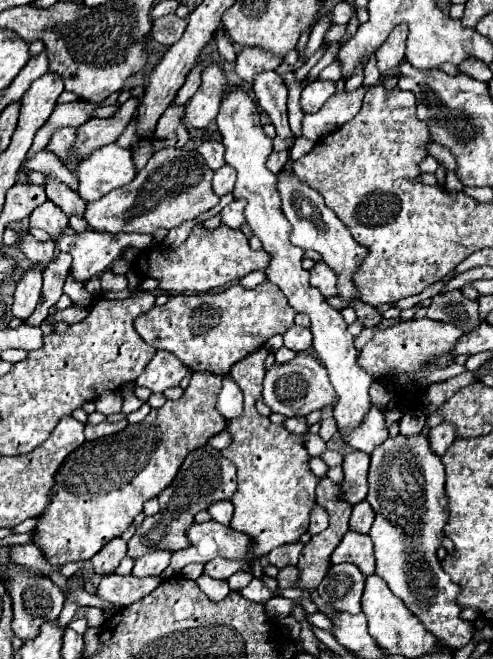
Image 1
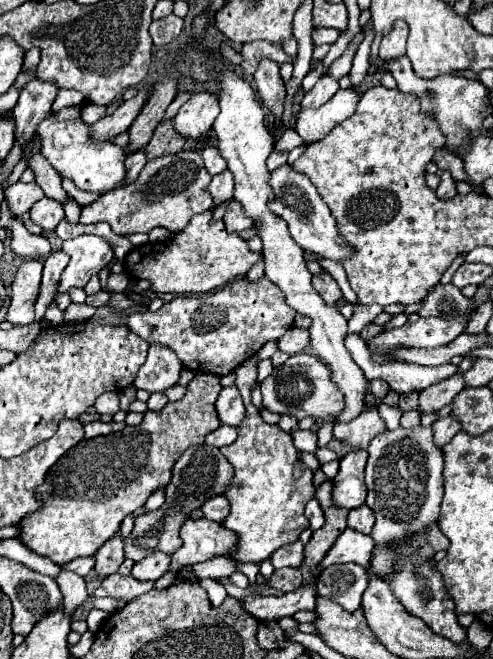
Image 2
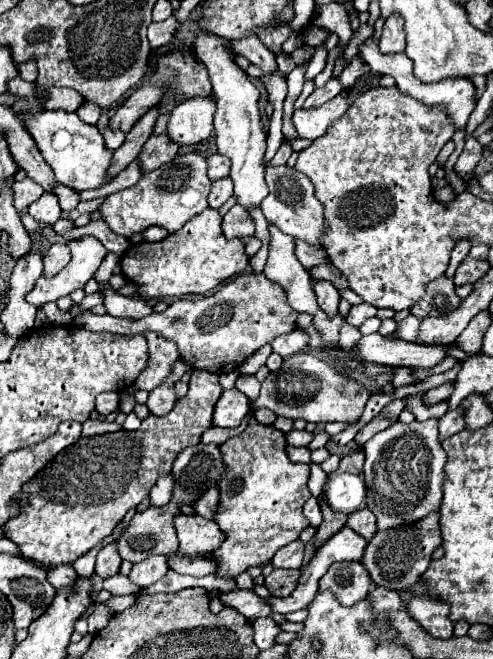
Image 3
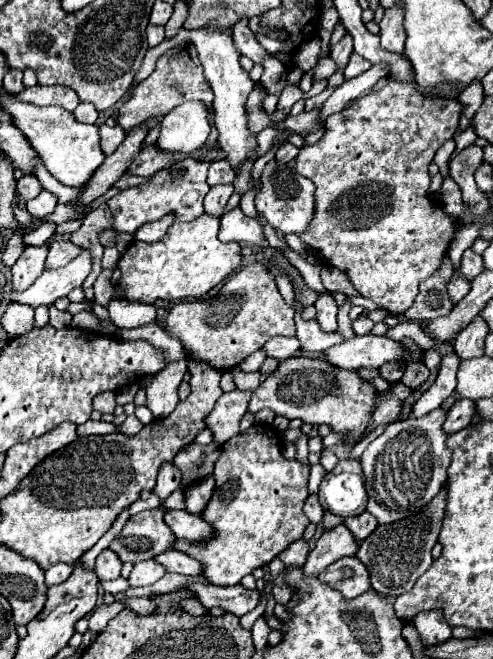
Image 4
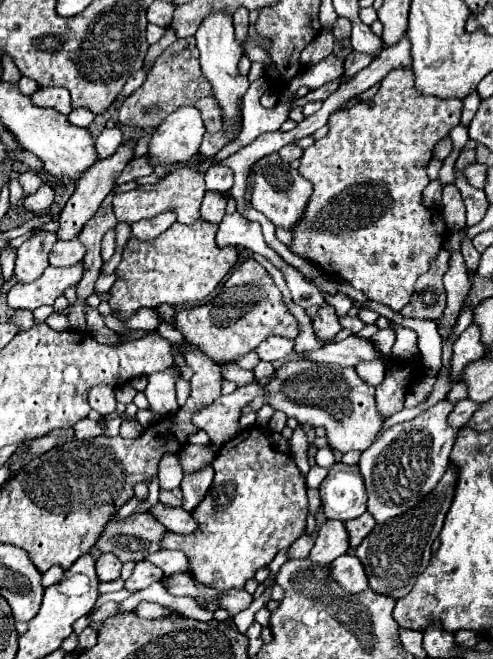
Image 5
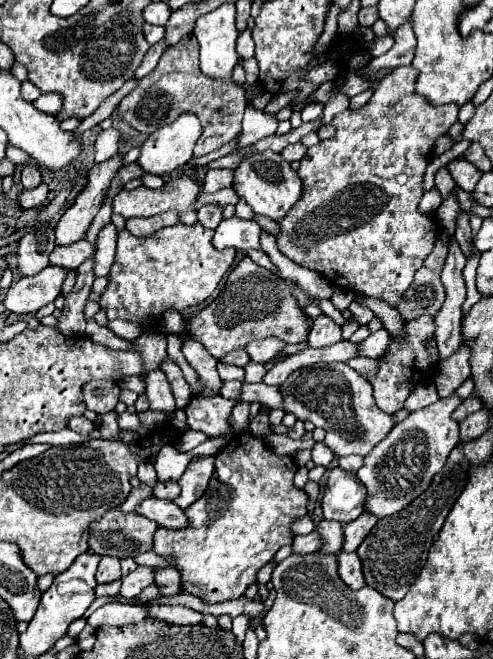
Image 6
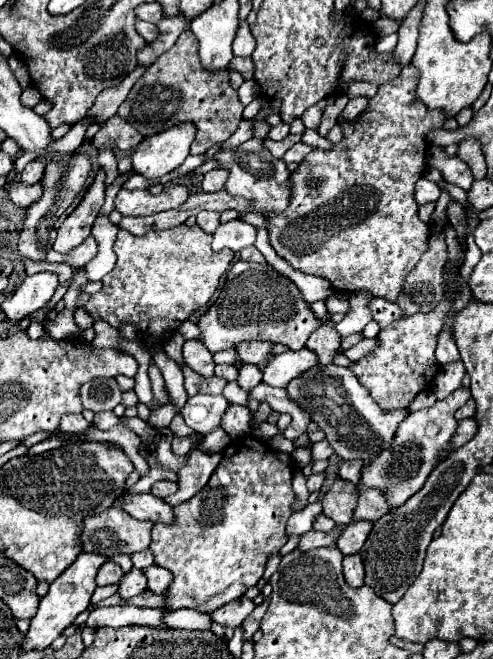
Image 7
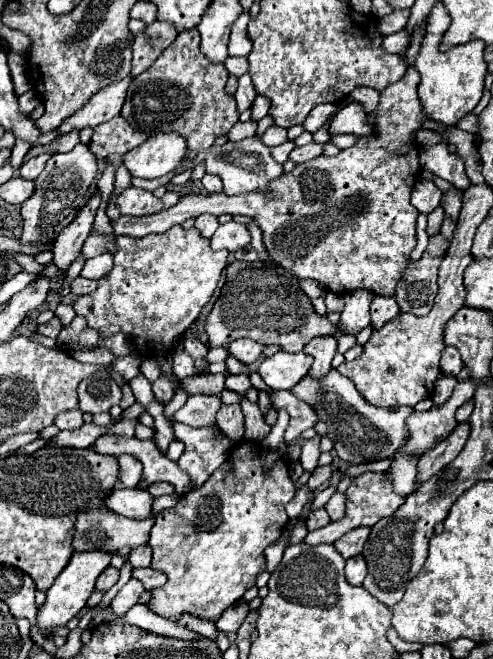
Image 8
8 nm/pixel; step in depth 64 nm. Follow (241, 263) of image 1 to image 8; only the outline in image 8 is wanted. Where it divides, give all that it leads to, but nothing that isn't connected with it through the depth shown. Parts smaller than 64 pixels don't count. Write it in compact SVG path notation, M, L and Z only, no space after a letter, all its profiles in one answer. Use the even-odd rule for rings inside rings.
M172 226L172 228L170 228L168 232L164 232L164 234L148 234L148 236L144 236L144 238L118 236L118 238L116 238L114 268L112 268L106 276L102 276L102 278L98 280L96 292L86 294L86 296L78 296L78 300L72 304L72 308L74 308L74 312L76 312L78 316L82 316L82 318L88 322L88 326L90 326L92 330L96 330L102 338L110 338L110 336L114 336L114 334L118 334L118 332L126 334L128 340L130 340L130 344L136 348L136 352L138 352L142 358L154 358L154 356L158 356L158 354L170 354L170 352L176 348L176 344L182 340L182 334L188 330L188 326L198 318L202 306L212 298L212 294L214 294L214 290L216 290L216 286L218 286L220 274L222 274L222 270L224 270L226 264L228 264L226 258L228 258L228 252L226 252L226 250L214 252L214 250L210 248L210 240L202 238L194 228L184 230L184 228L180 228L180 226Z

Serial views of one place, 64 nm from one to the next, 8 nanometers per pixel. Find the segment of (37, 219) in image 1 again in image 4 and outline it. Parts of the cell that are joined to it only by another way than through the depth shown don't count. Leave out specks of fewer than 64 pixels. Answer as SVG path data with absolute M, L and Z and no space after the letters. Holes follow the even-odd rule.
M42 190L36 198L32 198L32 200L26 202L26 210L34 218L44 218L44 216L52 214L52 210L56 208L56 204L58 204L56 196L52 192L48 192L48 190Z

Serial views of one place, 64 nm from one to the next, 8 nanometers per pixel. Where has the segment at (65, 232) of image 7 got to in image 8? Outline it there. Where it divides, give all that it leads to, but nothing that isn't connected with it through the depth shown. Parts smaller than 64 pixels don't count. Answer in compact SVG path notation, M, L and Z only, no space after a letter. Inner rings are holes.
M96 192L92 196L92 200L78 212L78 216L74 218L72 224L68 224L56 238L54 242L54 260L52 264L58 268L58 274L64 276L66 270L70 268L70 264L78 258L80 254L80 248L86 240L86 236L90 234L92 230L92 224L94 224L94 216L96 216L96 210L100 206L100 194Z

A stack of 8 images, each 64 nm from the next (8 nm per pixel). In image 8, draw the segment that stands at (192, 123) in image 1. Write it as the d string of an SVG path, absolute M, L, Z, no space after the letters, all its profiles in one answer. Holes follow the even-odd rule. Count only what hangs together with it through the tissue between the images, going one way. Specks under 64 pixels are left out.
M154 134L138 148L122 156L122 164L132 176L138 178L160 178L172 172L186 152L186 140L176 134Z

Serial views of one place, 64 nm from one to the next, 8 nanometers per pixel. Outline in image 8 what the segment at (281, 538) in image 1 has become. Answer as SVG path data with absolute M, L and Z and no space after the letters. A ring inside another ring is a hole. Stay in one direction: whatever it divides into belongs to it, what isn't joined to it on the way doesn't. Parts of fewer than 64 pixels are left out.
M240 442L232 450L228 462L220 466L206 484L198 490L190 490L180 496L178 504L170 510L164 510L156 516L156 522L150 530L152 562L150 568L166 574L168 582L160 588L150 590L148 608L172 622L178 622L182 614L192 614L210 622L216 622L226 608L240 602L244 592L254 586L256 574L266 570L264 548L280 538L282 528L288 524L284 506L294 498L294 482L288 476L288 464L278 460L270 474L262 472L260 448L256 442Z

